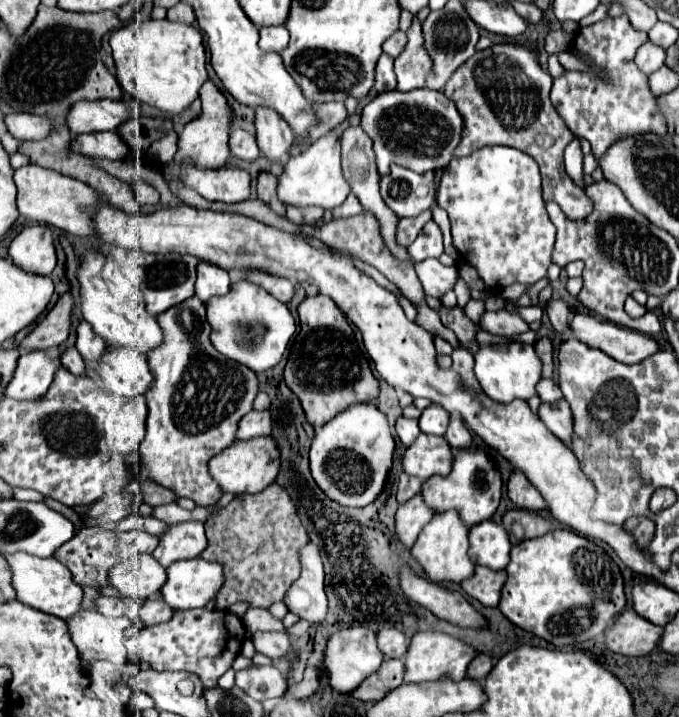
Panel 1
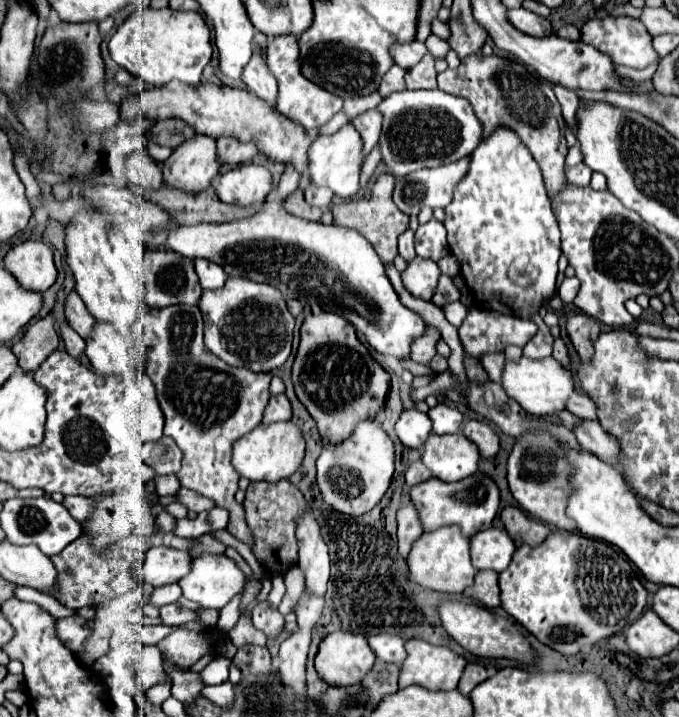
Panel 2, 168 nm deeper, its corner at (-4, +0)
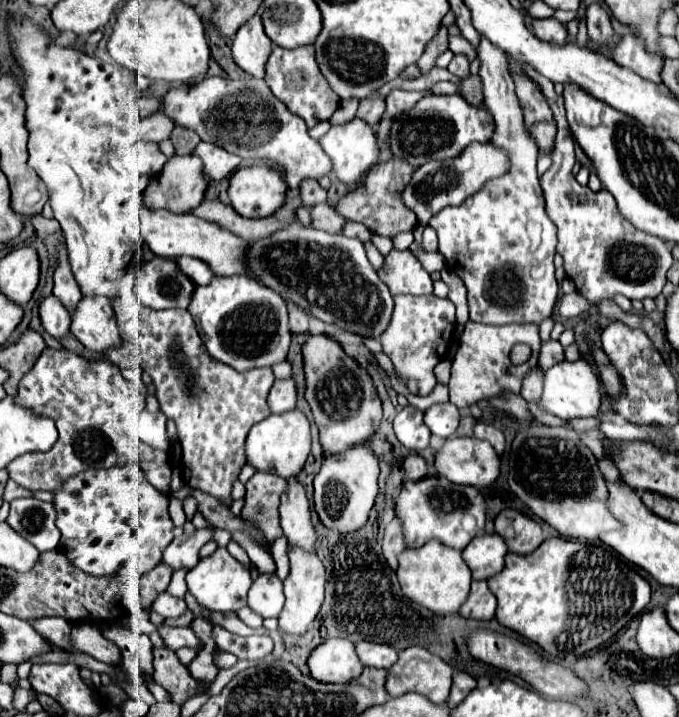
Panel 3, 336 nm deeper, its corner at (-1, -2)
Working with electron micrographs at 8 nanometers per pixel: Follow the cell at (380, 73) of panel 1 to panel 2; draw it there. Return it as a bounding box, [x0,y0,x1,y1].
[378,65,404,97]

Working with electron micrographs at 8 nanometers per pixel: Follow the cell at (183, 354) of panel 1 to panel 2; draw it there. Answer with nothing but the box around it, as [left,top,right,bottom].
[136,305,272,509]

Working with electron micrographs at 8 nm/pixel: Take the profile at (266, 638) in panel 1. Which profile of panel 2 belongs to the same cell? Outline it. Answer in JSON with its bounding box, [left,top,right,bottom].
[252,603,284,639]

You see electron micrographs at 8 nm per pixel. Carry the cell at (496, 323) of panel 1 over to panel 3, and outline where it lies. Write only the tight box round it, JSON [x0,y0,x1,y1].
[449,321,541,409]

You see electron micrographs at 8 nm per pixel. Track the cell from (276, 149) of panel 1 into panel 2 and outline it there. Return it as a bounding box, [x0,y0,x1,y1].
[242,49,278,109]

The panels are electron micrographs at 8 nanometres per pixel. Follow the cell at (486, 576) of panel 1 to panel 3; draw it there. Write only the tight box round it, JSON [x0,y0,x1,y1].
[459,581,497,621]

